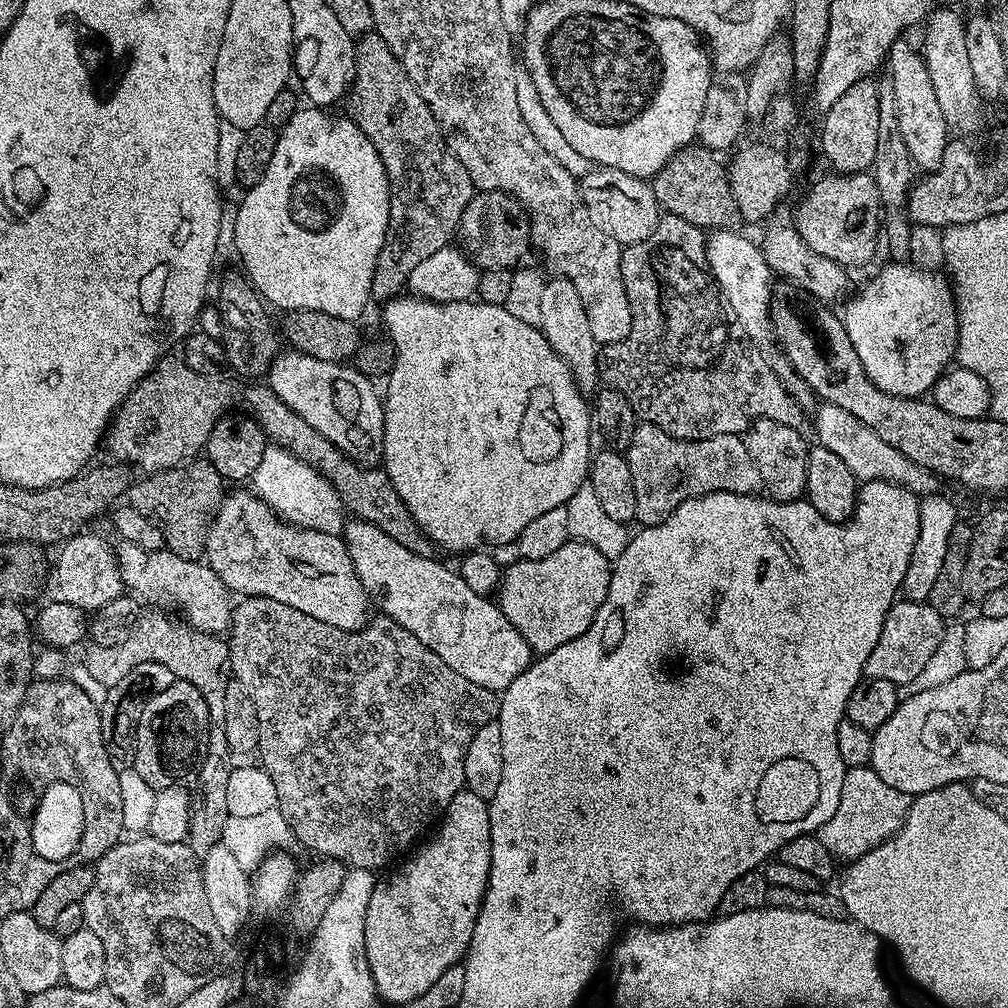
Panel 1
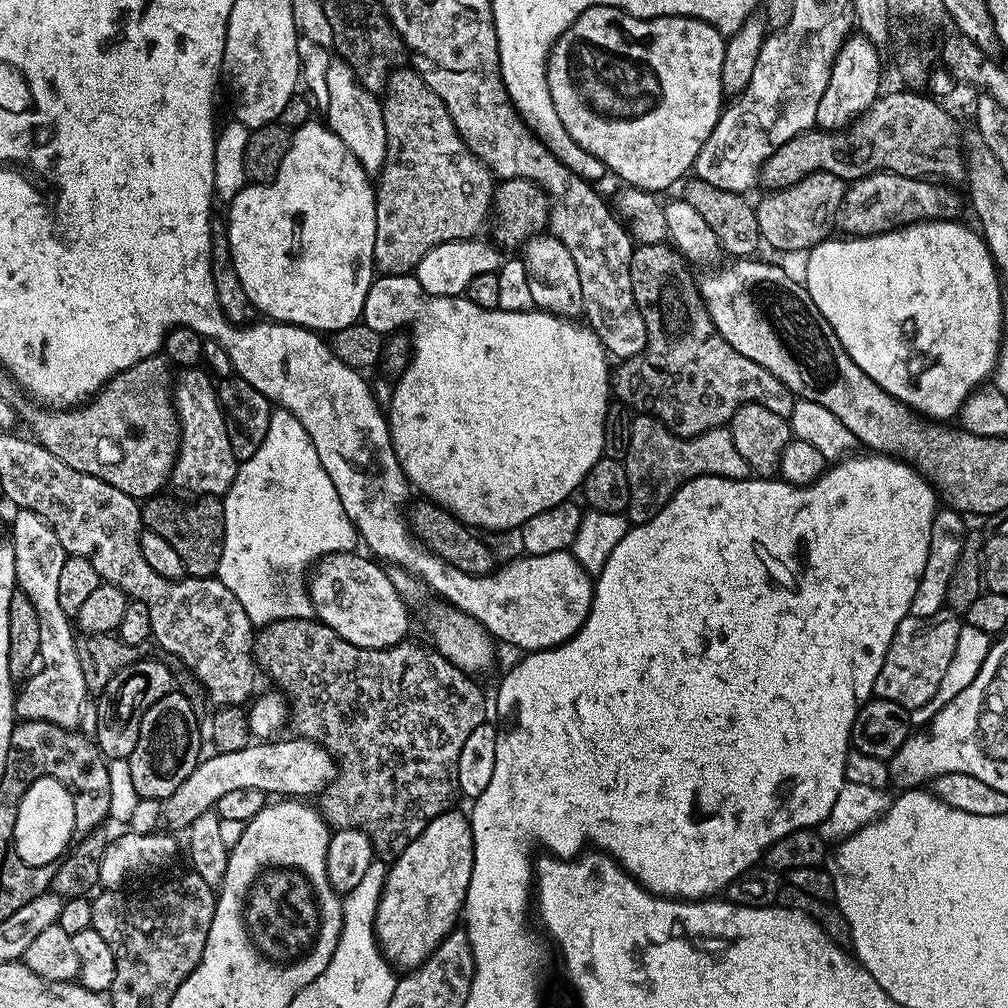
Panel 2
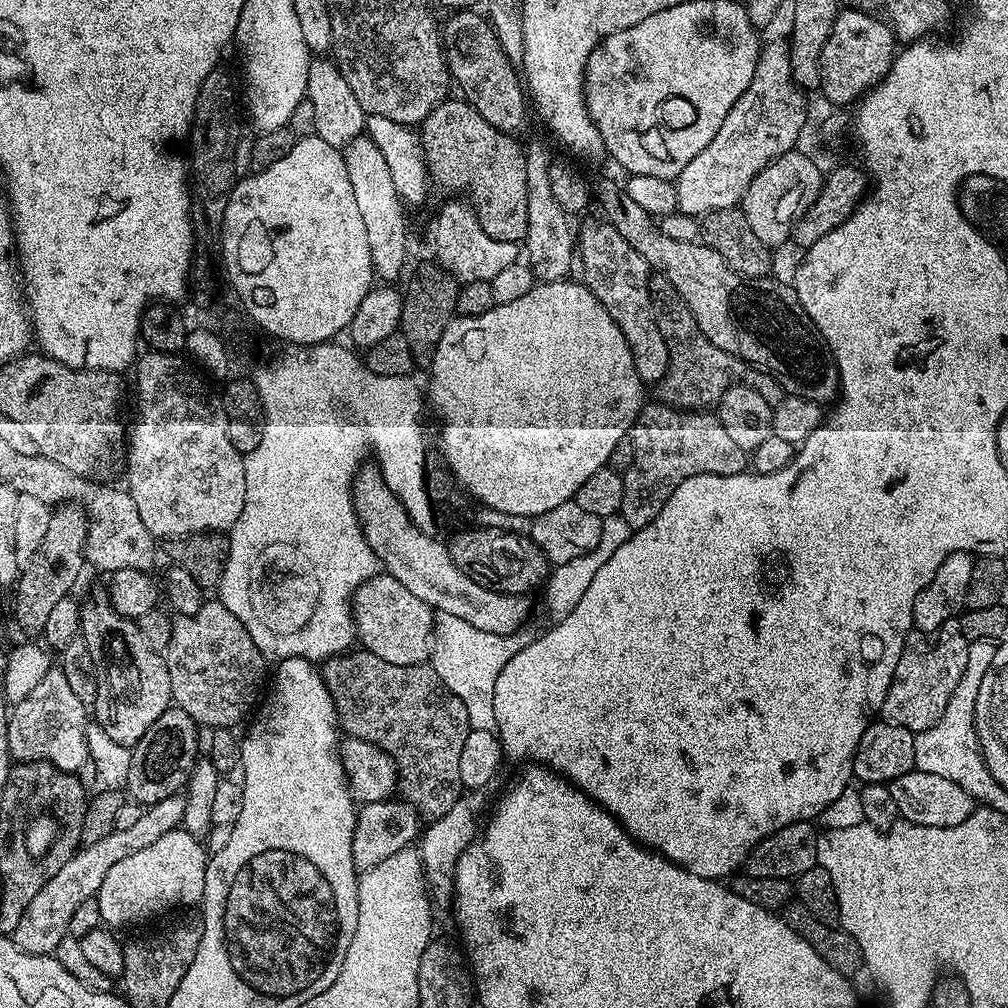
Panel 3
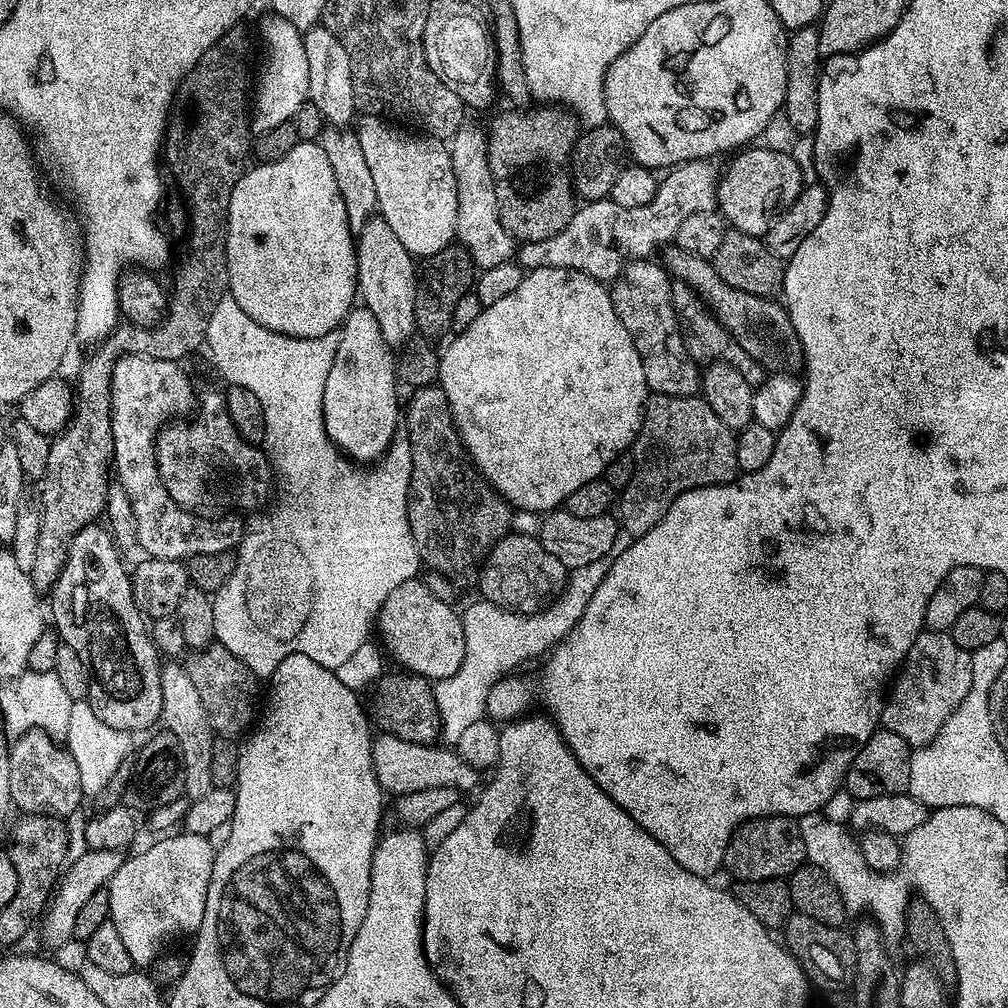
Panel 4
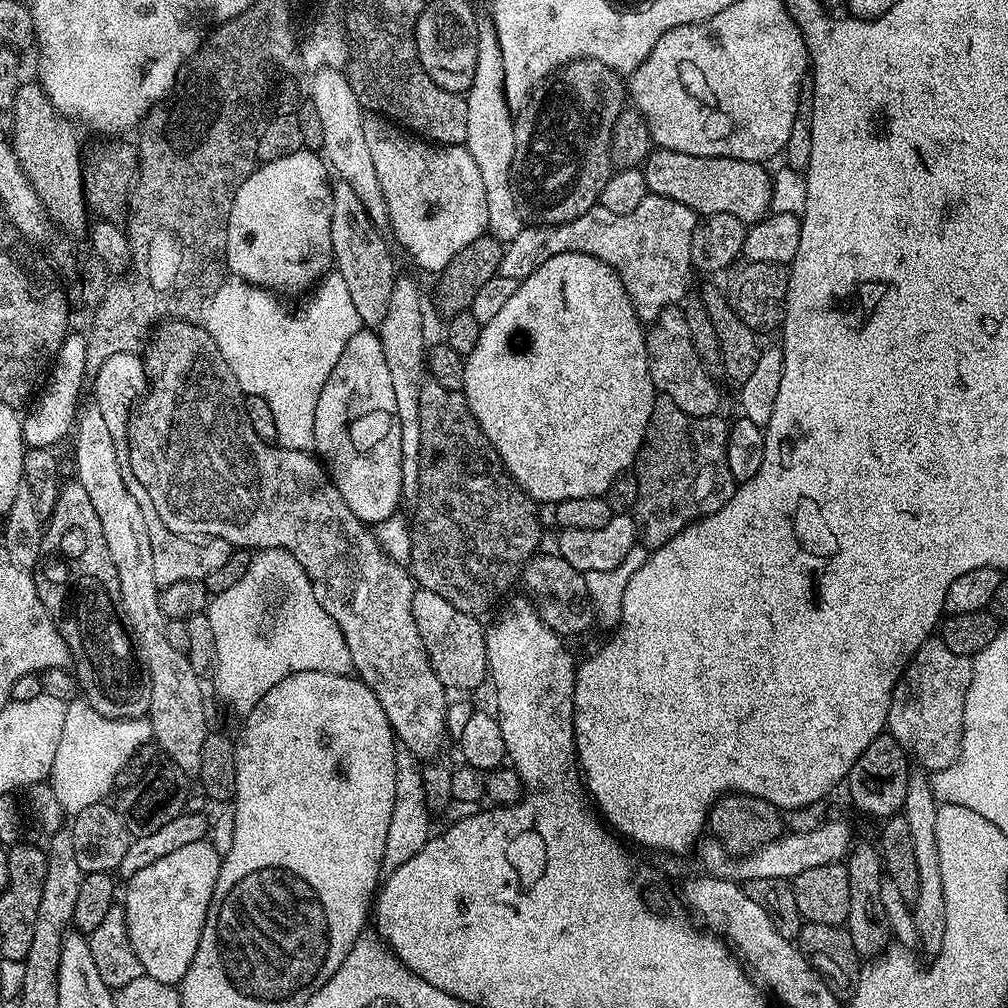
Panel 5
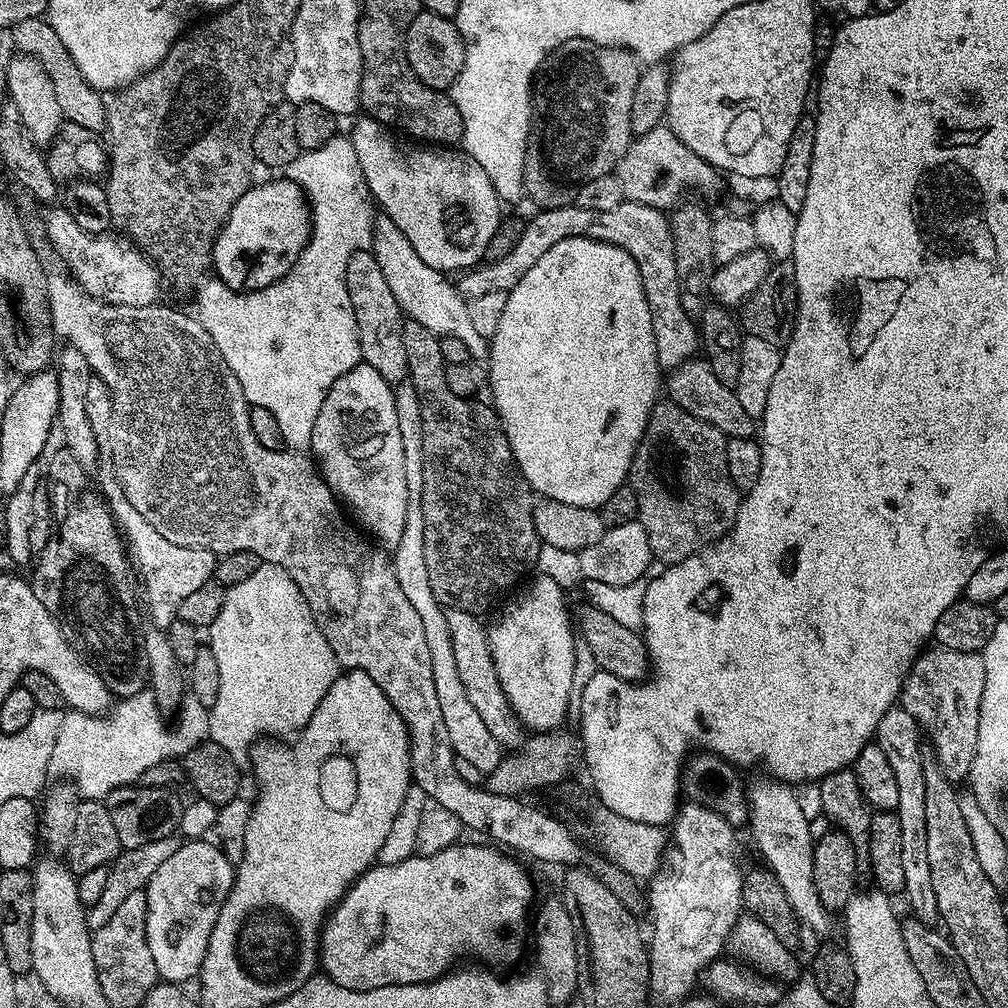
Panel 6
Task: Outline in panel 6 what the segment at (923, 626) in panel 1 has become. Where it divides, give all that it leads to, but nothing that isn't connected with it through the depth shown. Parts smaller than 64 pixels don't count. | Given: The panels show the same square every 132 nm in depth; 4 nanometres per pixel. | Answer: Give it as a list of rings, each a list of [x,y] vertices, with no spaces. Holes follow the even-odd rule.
[[[939,646],[921,651],[920,657],[908,671],[904,679],[904,688],[900,691],[899,703],[920,724],[923,735],[932,743],[934,759],[946,778],[960,782],[967,777],[978,750],[978,710],[982,710],[982,690],[986,687],[986,666],[979,652],[959,652]]]

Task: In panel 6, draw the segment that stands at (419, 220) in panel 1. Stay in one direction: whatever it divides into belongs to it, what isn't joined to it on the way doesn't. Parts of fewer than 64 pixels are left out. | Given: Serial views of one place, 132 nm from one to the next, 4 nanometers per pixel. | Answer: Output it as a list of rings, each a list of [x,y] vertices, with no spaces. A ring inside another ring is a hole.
[[[567,40],[559,44],[553,52],[545,55],[542,68],[532,89],[532,115],[524,159],[524,191],[527,199],[532,199],[540,210],[565,208],[575,201],[576,191],[587,180],[615,173],[616,163],[634,139],[630,106],[634,103],[634,86],[638,86],[642,71],[631,52],[589,40]]]

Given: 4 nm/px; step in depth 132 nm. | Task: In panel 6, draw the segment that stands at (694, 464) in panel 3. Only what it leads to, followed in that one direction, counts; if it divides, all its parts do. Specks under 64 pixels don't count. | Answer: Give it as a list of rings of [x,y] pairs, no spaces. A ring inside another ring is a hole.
[[[667,398],[661,399],[652,408],[648,425],[632,459],[627,483],[638,498],[636,515],[646,530],[653,561],[661,560],[664,566],[682,562],[722,539],[736,523],[736,511],[740,509],[742,493],[734,486],[726,466],[728,441],[729,437],[723,436],[713,424],[702,422],[702,418],[694,418],[694,414],[686,414],[682,406]]]

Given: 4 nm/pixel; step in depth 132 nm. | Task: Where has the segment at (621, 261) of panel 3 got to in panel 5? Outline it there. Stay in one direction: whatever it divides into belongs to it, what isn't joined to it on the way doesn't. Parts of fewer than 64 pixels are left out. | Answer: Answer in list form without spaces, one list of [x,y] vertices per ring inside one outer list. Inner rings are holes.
[[[669,310],[660,317],[658,326],[647,329],[648,376],[663,399],[674,402],[678,410],[695,416],[720,416],[720,388],[712,381],[709,369],[694,352],[686,318],[679,311]]]

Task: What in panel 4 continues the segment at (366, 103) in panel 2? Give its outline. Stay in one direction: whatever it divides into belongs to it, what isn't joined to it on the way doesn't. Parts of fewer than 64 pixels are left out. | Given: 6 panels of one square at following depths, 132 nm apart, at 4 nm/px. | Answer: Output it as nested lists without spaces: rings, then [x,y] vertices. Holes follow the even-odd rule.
[[[379,218],[368,220],[356,243],[356,286],[363,307],[378,318],[382,338],[386,338],[393,350],[403,349],[417,331],[414,310],[417,283],[417,261],[408,253],[406,246],[402,246],[394,230],[390,230],[390,226]]]

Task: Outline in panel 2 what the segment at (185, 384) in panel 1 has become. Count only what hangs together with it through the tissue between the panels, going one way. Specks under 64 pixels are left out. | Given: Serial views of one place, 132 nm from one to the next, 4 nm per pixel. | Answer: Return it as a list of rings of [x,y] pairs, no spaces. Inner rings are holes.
[[[163,355],[148,356],[142,362],[138,362],[134,366],[130,366],[126,370],[122,370],[112,380],[104,383],[104,387],[91,397],[87,402],[81,403],[79,406],[41,406],[36,402],[27,402],[28,404],[19,405],[18,416],[21,421],[28,423],[28,428],[33,437],[46,450],[50,450],[50,454],[54,454],[54,458],[62,458],[62,462],[66,462],[66,466],[70,466],[79,472],[90,474],[94,478],[98,478],[102,482],[106,482],[110,486],[114,486],[118,490],[122,490],[122,494],[132,496],[136,501],[143,502],[159,493],[163,484],[169,483],[172,475],[172,467],[176,464],[176,451],[180,448],[180,423],[176,417],[176,407],[172,401],[172,385],[174,383],[174,372],[170,367],[167,359]]]

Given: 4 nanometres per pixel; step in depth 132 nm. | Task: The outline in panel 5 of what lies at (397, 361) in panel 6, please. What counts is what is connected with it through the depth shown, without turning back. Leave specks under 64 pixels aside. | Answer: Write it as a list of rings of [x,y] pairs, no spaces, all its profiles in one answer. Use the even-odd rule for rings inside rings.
[[[337,179],[332,184],[332,221],[330,222],[330,242],[335,271],[340,273],[346,290],[350,290],[350,302],[358,310],[361,325],[369,329],[379,329],[382,318],[386,318],[386,306],[390,302],[394,275],[392,276],[392,258],[387,248],[380,242],[377,229],[370,222],[358,194],[346,186],[346,182]]]

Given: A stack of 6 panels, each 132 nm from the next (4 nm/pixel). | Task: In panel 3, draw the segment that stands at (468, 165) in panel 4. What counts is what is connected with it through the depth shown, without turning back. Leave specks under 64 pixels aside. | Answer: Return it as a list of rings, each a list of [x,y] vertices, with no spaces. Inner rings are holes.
[[[452,198],[448,205],[436,216],[436,256],[441,268],[461,285],[479,280],[492,281],[494,274],[503,268],[517,263],[516,244],[498,242],[498,238],[490,238],[476,217],[472,205],[460,198]]]

